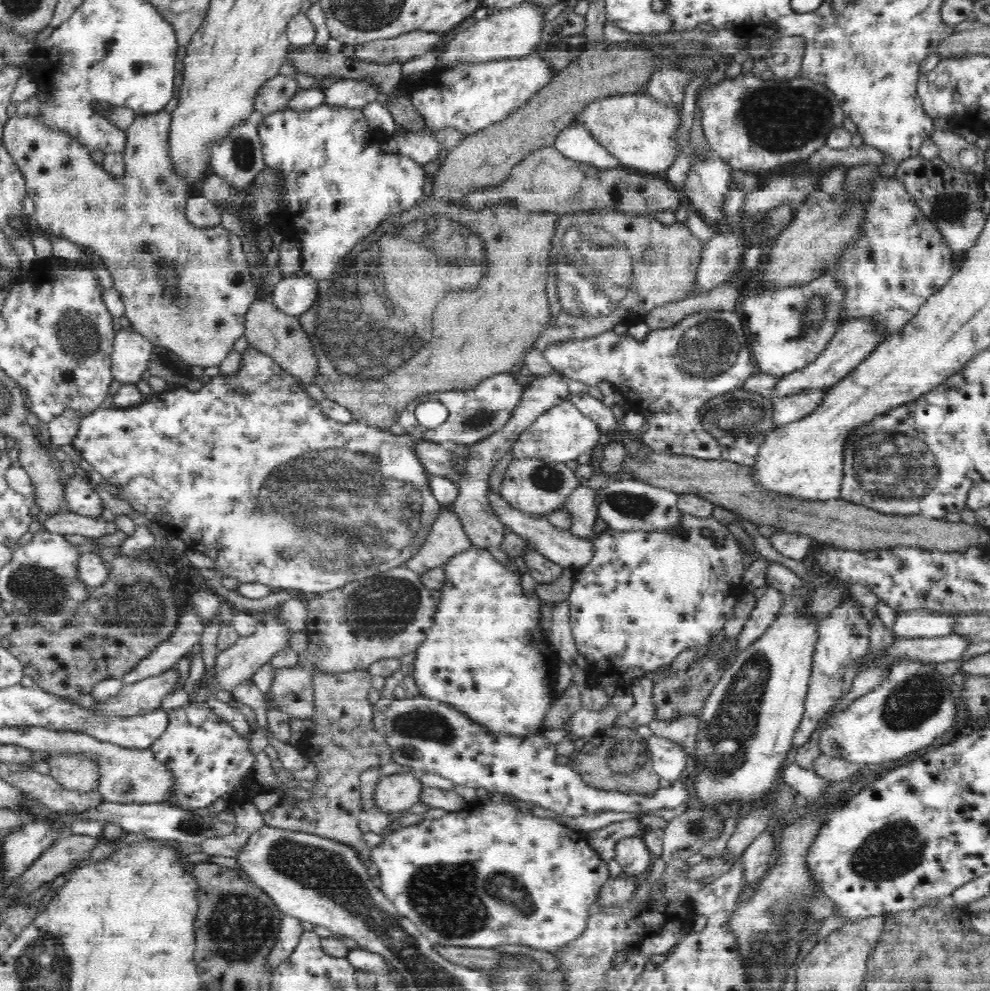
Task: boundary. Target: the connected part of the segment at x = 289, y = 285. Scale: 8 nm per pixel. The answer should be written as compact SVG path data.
M294 274L274 284L272 306L290 317L300 317L311 310L319 297L319 284L315 278Z

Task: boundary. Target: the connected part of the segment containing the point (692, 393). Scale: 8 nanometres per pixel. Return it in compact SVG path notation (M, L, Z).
M712 310L690 314L671 328L649 330L644 340L635 340L626 330L610 331L604 332L604 336L596 336L596 340L588 340L588 344L556 343L543 355L564 377L594 388L604 380L614 384L614 389L624 392L622 396L629 410L640 414L644 422L649 424L648 430L640 437L651 450L713 462L721 459L722 448L717 439L702 428L697 414L707 400L735 391L736 388L744 388L746 380L756 372L756 364L750 361L752 348L748 348L750 338L746 331L746 324L738 311Z

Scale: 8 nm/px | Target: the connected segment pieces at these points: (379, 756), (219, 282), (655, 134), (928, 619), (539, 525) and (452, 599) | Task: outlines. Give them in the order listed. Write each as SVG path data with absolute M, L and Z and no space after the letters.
M368 671L318 674L314 677L313 682L318 686L313 699L315 724L310 733L303 734L297 747L306 764L314 764L319 771L318 779L313 780L316 786L310 790L314 798L305 801L304 808L272 807L263 814L263 819L266 825L274 828L312 833L354 846L380 888L370 860L371 849L366 846L364 832L359 827L363 818L360 774L368 768L393 762L392 749L385 735L373 727L373 706L368 701L372 677Z
M162 110L156 113L138 114L134 123L124 132L127 133L126 151L122 154L125 162L124 177L116 179L110 177L103 167L94 163L85 147L80 143L70 141L64 134L55 134L52 130L45 130L44 126L38 123L38 120L32 119L30 116L16 116L14 114L3 128L3 145L7 148L8 154L14 157L16 166L19 172L26 180L25 189L28 196L35 202L36 222L38 228L42 228L47 235L52 235L54 238L60 237L71 240L73 243L85 247L92 255L100 257L101 265L107 268L112 275L113 288L120 293L122 302L124 302L125 318L128 318L132 323L131 330L141 334L144 338L150 341L153 345L163 346L168 350L178 354L180 358L188 360L194 366L202 366L202 369L208 366L218 366L222 364L222 360L232 352L234 342L245 334L245 317L254 302L258 301L256 296L256 288L252 286L250 271L248 271L248 261L243 251L243 244L240 237L221 225L210 226L210 228L198 228L192 226L186 218L186 205L188 194L186 185L178 176L174 175L173 164L169 158L169 128L172 124L172 114Z
M618 94L588 104L574 118L573 126L586 130L600 143L622 168L641 170L650 176L667 172L680 152L677 139L673 139L681 126L681 116L672 107L666 107L648 95Z
M908 611L895 616L893 634L902 638L945 637L953 633L957 615L930 611Z
M491 488L490 492L488 492L488 500L491 501L492 508L495 509L500 522L511 533L527 538L535 546L535 551L548 558L552 563L560 565L564 570L582 570L583 567L586 567L595 558L595 545L591 538L578 538L569 531L556 530L550 524L550 520L533 519L528 515L522 514L520 511L510 507L505 502L504 497L491 490Z
M471 547L443 569L446 585L438 592L444 592L444 604L439 604L440 616L435 616L436 628L427 632L428 644L416 650L412 678L419 694L454 707L470 722L481 724L490 734L524 738L543 732L546 729L544 718L556 697L556 671L554 666L546 663L547 658L540 650L540 638L549 636L540 626L541 600L536 597L536 592L527 598L520 582L522 574L505 569L488 551L477 551Z

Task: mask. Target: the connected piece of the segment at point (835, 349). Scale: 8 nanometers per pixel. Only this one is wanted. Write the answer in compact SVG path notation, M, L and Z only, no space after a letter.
M859 321L842 324L830 339L822 354L814 362L808 364L807 367L802 368L802 370L794 371L781 377L773 386L774 392L779 394L780 398L784 398L784 396L798 394L798 392L804 390L831 389L838 380L842 380L842 377L850 374L879 345L877 338L877 331L874 331L874 328L866 322Z

